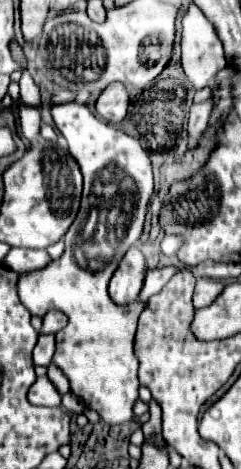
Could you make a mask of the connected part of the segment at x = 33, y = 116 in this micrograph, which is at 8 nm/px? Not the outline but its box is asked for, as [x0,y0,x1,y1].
[18,104,40,142]

